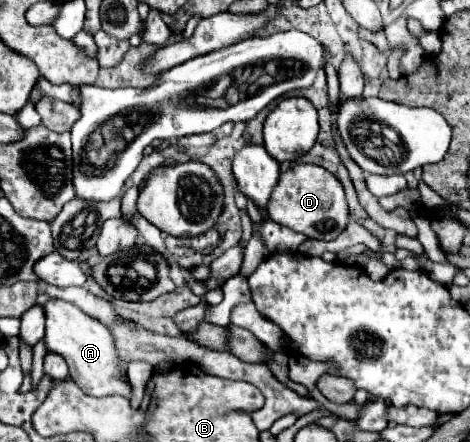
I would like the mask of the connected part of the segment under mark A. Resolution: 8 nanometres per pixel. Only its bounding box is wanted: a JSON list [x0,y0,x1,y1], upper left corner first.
[45,300,133,398]

